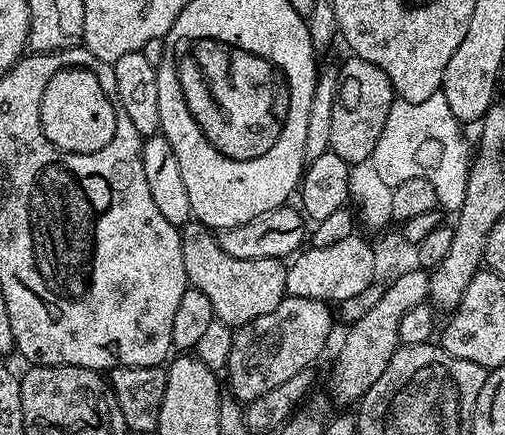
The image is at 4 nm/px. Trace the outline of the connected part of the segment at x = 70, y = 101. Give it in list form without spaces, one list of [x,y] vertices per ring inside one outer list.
[[[97,57],[90,71],[86,67],[88,63],[78,63],[78,67],[72,65],[50,75],[42,87],[42,121],[48,137],[62,147],[74,151],[106,151],[120,131],[120,115],[126,115],[126,110],[114,105],[120,102],[114,71],[106,71]]]

